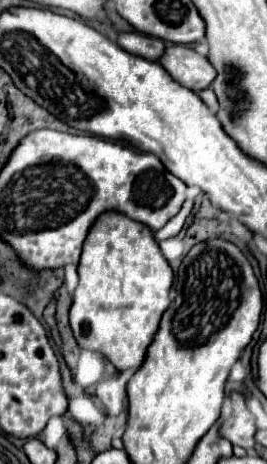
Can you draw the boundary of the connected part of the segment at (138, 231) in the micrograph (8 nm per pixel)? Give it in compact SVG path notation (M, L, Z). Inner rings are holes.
M103 212L85 238L79 260L79 284L69 310L77 344L101 352L121 372L141 366L159 320L169 308L167 294L171 284L173 270L155 240L155 232L121 212Z

